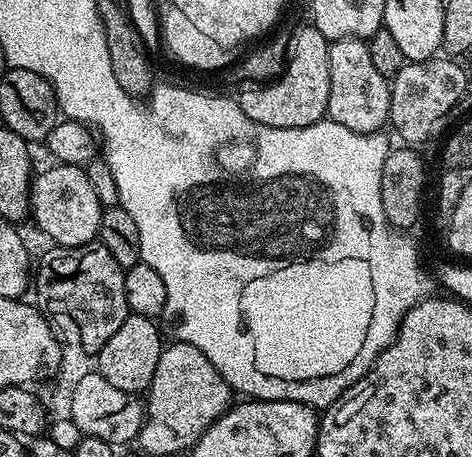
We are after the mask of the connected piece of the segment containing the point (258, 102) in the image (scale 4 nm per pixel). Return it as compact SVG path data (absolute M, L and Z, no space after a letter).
M312 23L302 25L290 33L289 54L285 70L269 83L258 83L253 87L243 88L236 100L240 111L252 119L252 123L264 123L264 127L277 129L303 129L326 117L328 107L328 51L330 42L320 35Z

